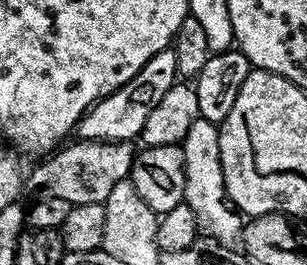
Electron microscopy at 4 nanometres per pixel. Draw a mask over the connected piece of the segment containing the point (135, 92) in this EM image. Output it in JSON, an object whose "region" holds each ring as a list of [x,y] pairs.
{"region":[[[170,47],[158,51],[158,55],[154,55],[154,59],[150,59],[150,63],[146,63],[146,67],[142,67],[134,79],[130,79],[130,83],[106,95],[84,114],[78,126],[79,136],[86,141],[135,142],[135,137],[137,140],[143,134],[150,111],[154,111],[154,106],[165,97],[166,91],[177,83],[178,65],[174,51]]]}

